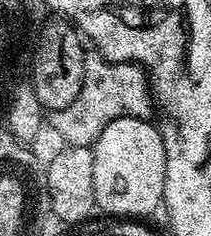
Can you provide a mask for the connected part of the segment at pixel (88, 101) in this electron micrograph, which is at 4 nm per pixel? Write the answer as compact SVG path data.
M95 54L86 61L83 89L80 96L71 106L54 113L53 120L55 120L55 128L59 131L63 142L85 148L94 145L95 139L105 130L105 126L109 126L109 122L122 116L136 116L146 120L152 115L150 112L153 112L153 97L147 73L138 64L115 64L113 61L105 60L102 56Z

